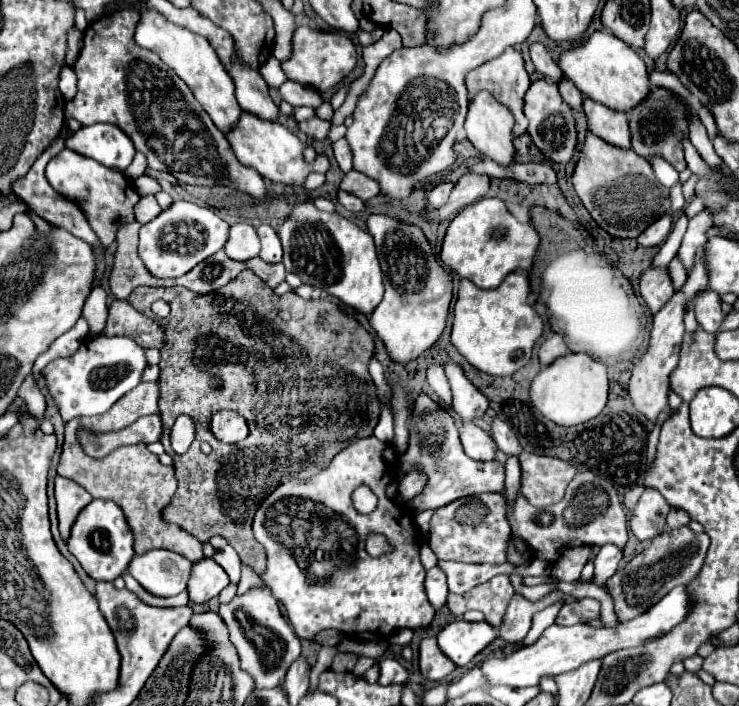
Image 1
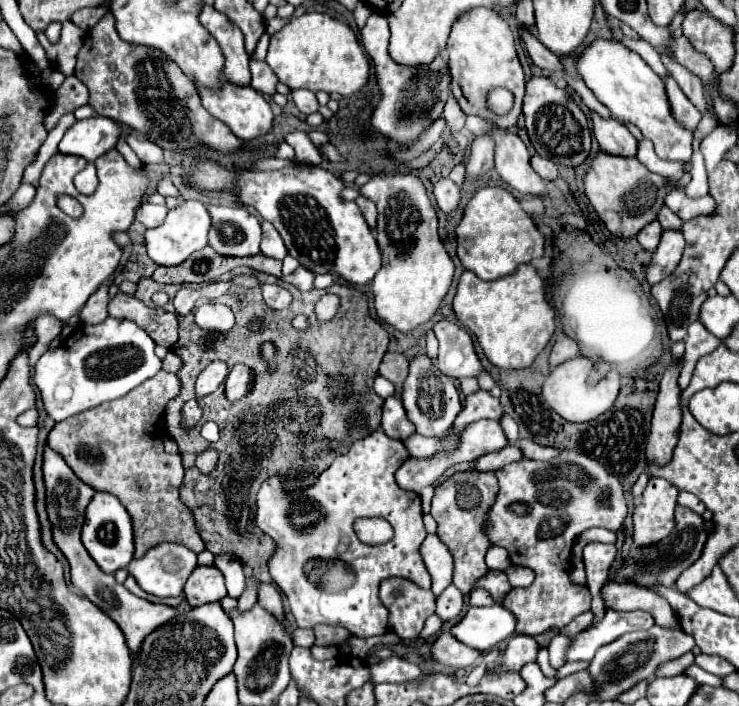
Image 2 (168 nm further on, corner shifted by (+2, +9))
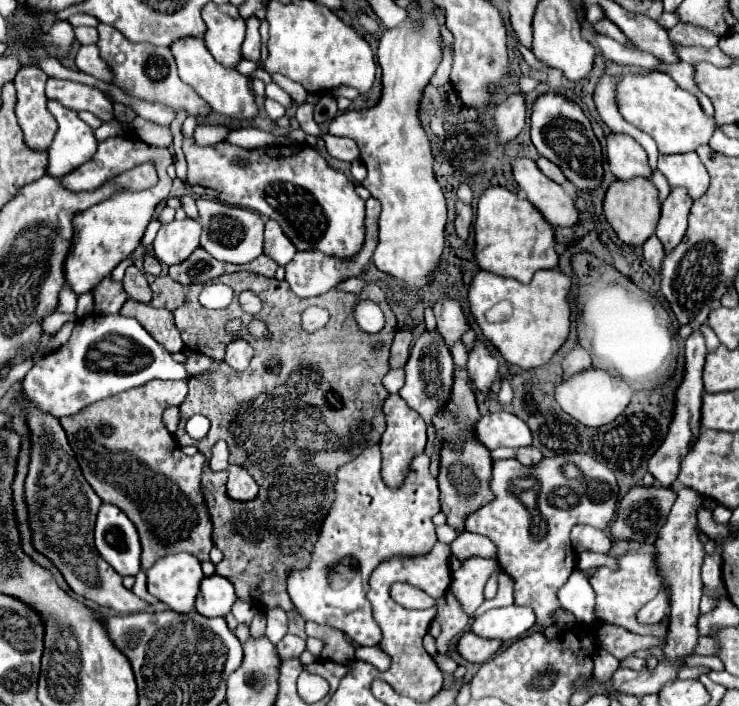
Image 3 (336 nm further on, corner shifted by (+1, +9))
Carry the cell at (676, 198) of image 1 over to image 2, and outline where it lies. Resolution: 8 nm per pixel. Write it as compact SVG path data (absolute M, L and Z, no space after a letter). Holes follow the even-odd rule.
M643 139L643 141L639 143L637 159L639 159L651 173L657 173L657 175L663 175L663 177L679 177L679 175L681 175L683 163L669 163L669 161L659 159L659 157L655 155L652 142L648 139Z

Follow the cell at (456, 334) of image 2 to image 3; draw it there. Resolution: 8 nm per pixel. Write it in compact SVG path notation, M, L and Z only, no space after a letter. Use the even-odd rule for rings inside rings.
M440 299L434 305L434 315L436 315L436 321L438 321L436 331L442 335L448 349L452 349L454 343L460 341L466 331L470 331L470 323L468 323L466 315L462 313L458 301Z

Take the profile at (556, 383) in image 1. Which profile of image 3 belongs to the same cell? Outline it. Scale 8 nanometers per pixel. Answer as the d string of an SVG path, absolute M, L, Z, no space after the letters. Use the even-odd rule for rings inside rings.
M592 367L592 369L580 371L568 379L562 379L556 385L554 397L556 397L558 405L562 407L562 411L566 411L578 423L582 423L586 427L600 427L600 425L614 421L626 409L626 405L632 397L632 389L620 377L614 377L602 369Z

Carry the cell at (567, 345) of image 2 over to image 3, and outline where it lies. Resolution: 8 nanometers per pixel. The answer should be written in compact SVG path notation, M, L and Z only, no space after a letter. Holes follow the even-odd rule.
M576 345L576 347L566 355L566 359L562 361L564 377L572 377L574 373L580 373L580 371L590 369L590 367L592 367L592 357L590 357L590 353L588 353L584 347L580 347L580 345Z

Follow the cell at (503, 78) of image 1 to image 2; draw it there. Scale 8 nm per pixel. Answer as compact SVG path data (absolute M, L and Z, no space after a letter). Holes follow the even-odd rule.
M475 7L451 27L447 41L449 69L451 69L451 91L465 115L481 115L487 109L487 93L495 87L503 87L513 93L513 107L507 115L497 117L499 127L513 127L521 115L521 103L525 95L525 75L517 57L513 33L507 21L493 9Z

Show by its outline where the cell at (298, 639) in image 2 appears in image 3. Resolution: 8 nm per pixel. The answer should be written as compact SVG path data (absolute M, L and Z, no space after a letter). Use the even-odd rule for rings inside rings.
M288 633L280 643L276 643L276 651L280 653L280 659L282 661L292 659L292 657L298 657L304 649L306 649L306 641L302 637L292 635L292 633Z

